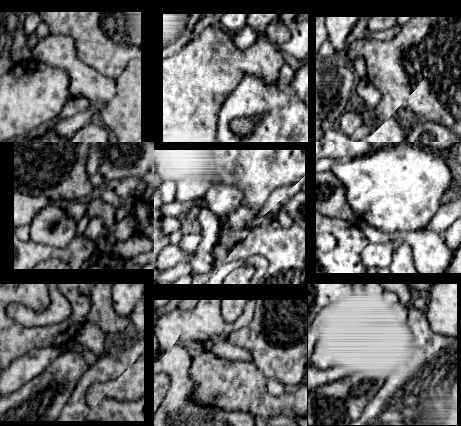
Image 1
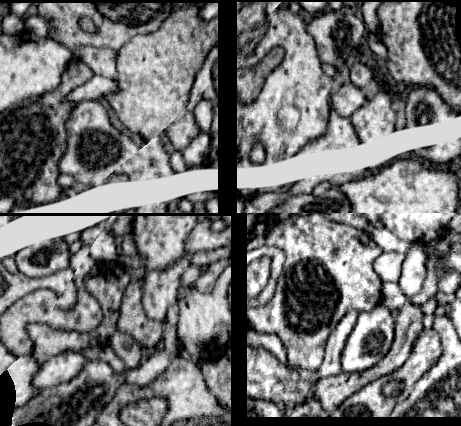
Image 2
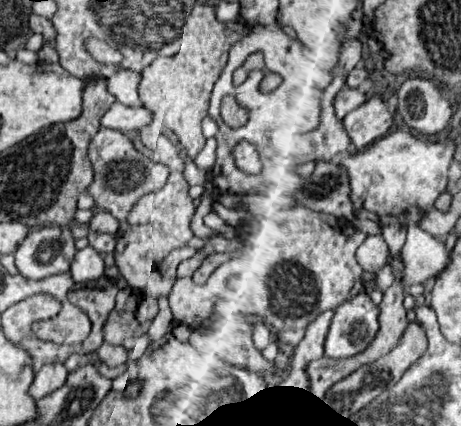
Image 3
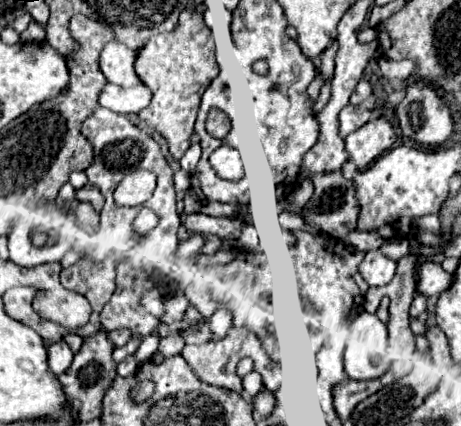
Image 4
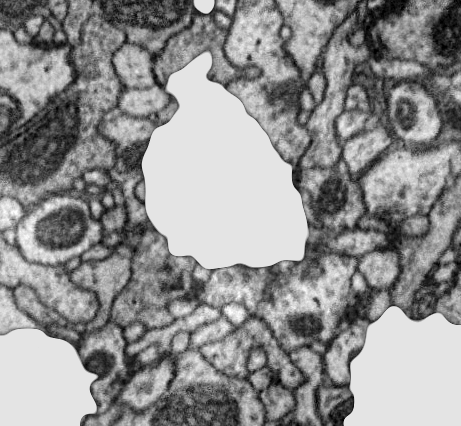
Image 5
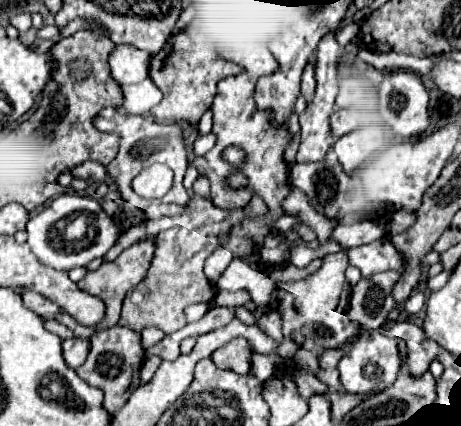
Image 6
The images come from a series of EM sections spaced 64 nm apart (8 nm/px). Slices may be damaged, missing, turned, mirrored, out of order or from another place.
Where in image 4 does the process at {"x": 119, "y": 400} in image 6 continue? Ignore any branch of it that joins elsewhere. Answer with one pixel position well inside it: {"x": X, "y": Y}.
{"x": 94, "y": 369}

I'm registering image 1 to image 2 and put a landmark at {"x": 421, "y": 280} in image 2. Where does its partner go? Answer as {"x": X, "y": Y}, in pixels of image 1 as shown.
{"x": 410, "y": 268}

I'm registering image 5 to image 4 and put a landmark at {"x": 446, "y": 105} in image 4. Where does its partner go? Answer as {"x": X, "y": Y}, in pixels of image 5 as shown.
{"x": 437, "y": 110}

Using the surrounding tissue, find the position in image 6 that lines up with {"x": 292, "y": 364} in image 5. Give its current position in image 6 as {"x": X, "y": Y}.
{"x": 301, "y": 368}

